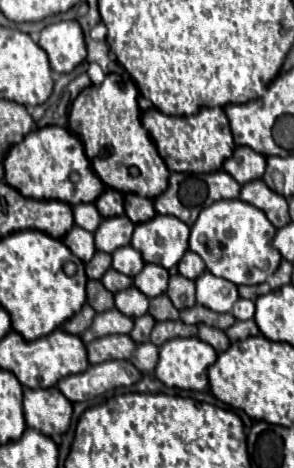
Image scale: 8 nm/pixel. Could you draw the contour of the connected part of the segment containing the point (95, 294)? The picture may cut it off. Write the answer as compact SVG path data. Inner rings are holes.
M88 280L86 292L88 292L88 304L96 312L106 312L106 310L114 308L114 294L106 292L106 288L102 286L100 280Z

